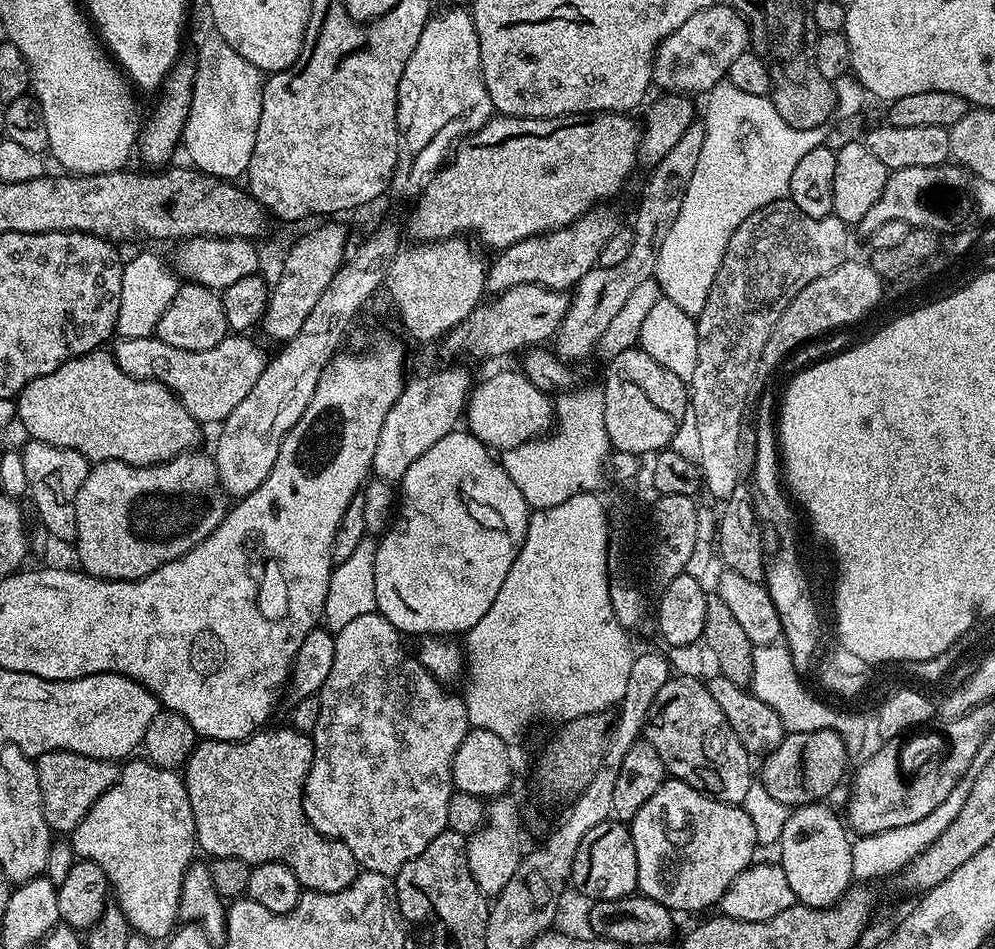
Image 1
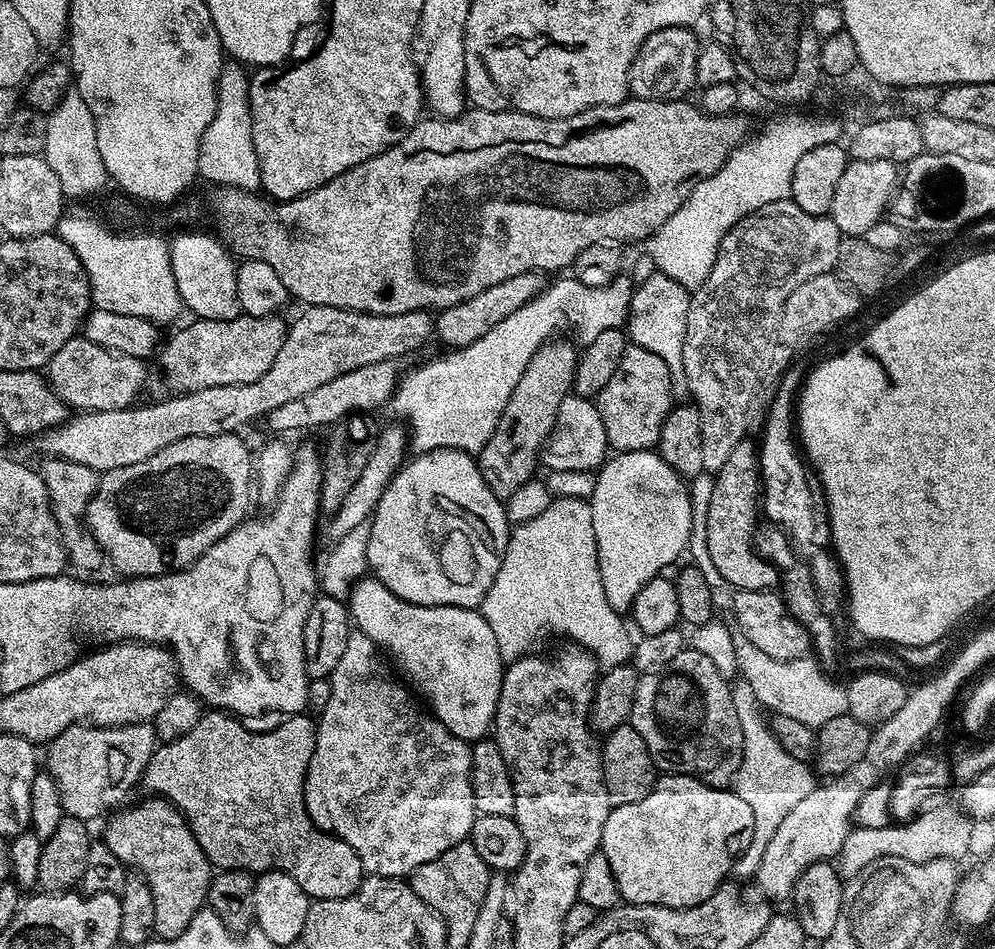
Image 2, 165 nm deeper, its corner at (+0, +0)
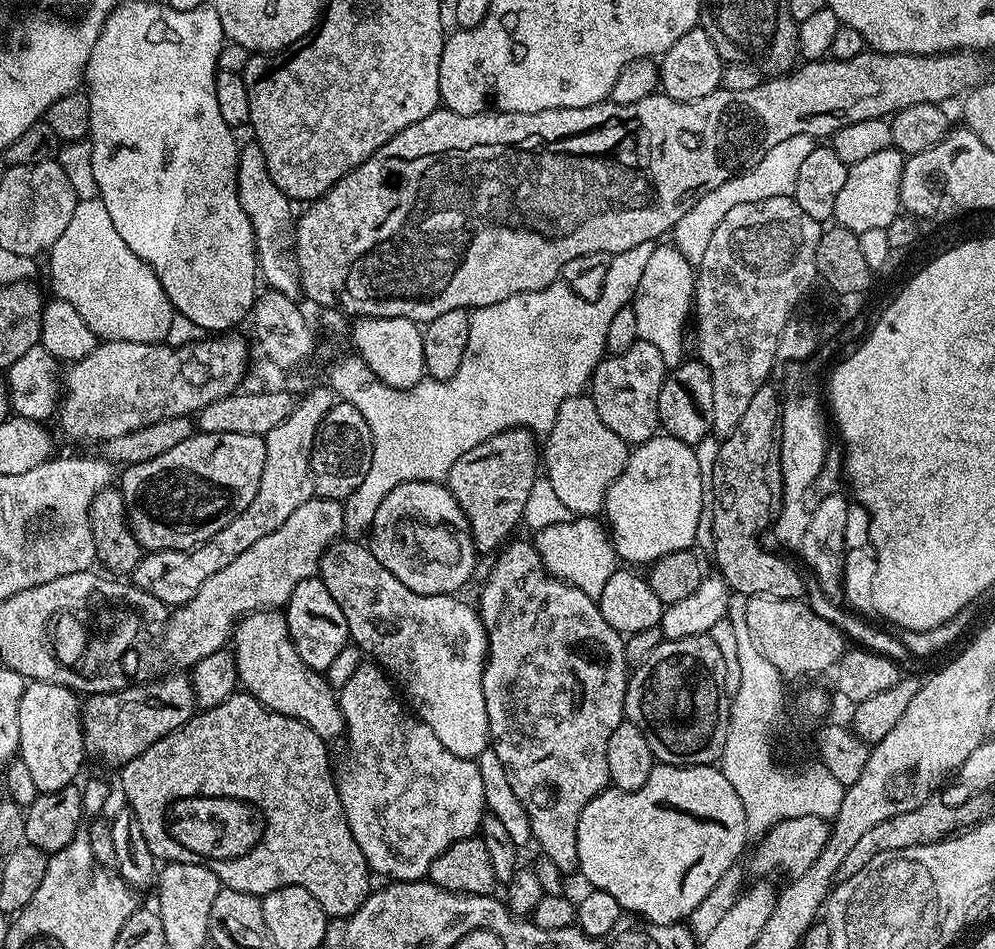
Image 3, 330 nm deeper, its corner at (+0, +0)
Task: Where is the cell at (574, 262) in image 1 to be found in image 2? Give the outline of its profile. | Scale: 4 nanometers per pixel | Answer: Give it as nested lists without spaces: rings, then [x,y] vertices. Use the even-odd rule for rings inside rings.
[[[523,272],[514,274],[514,278],[506,278],[506,282],[498,282],[498,286],[490,286],[482,290],[482,294],[474,294],[474,298],[466,298],[449,308],[439,309],[434,320],[434,336],[445,344],[445,349],[455,350],[470,346],[478,338],[482,338],[502,318],[514,314],[518,306],[526,306],[539,292],[546,287],[546,276],[542,272]]]

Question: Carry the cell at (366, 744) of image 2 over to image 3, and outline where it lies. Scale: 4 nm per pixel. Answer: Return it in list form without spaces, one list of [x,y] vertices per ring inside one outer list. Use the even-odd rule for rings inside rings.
[[[362,662],[358,670],[354,670],[350,682],[339,689],[338,699],[348,740],[348,765],[341,772],[339,769],[334,779],[350,834],[354,834],[358,850],[362,850],[375,875],[377,872],[385,876],[383,879],[388,882],[425,879],[434,858],[441,856],[454,842],[481,831],[486,809],[482,774],[478,774],[476,761],[450,754],[450,750],[438,742],[434,730],[409,711],[393,681],[375,662]]]

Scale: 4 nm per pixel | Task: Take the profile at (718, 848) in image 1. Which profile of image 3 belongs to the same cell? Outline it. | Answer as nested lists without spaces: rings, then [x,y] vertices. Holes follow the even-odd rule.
[[[657,763],[650,770],[650,778],[646,778],[646,786],[633,792],[611,786],[599,792],[590,802],[586,802],[586,810],[582,810],[582,818],[578,818],[578,872],[589,880],[591,887],[597,892],[605,892],[614,897],[621,910],[628,914],[649,920],[652,924],[679,924],[687,921],[692,911],[714,890],[718,878],[726,874],[737,863],[736,859],[744,852],[744,843],[749,843],[750,837],[746,826],[746,810],[742,810],[742,798],[726,782],[726,774],[719,768],[710,764],[661,764]]]

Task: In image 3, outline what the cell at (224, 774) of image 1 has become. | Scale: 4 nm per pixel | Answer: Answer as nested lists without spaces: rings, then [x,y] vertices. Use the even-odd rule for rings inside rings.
[[[237,690],[230,698],[226,698],[226,702],[197,711],[181,728],[166,734],[161,740],[154,742],[154,746],[142,750],[138,758],[123,764],[119,769],[120,788],[128,799],[127,807],[136,815],[138,826],[142,826],[146,846],[151,846],[152,842],[158,842],[160,846],[164,846],[164,862],[168,862],[168,854],[170,854],[170,862],[174,862],[174,852],[166,852],[166,850],[172,850],[172,846],[180,846],[182,850],[187,851],[189,848],[197,857],[201,854],[230,856],[254,842],[254,896],[262,898],[262,848],[264,848],[264,896],[282,886],[302,886],[310,890],[310,894],[314,894],[318,906],[322,906],[322,910],[329,918],[352,916],[354,910],[358,910],[358,906],[362,906],[362,902],[366,902],[368,897],[370,869],[362,850],[358,850],[358,842],[354,842],[354,834],[350,834],[350,826],[346,822],[346,814],[342,810],[340,795],[336,790],[334,767],[332,768],[331,762],[328,761],[328,748],[326,741],[318,734],[314,734],[314,730],[310,730],[310,726],[306,726],[301,720],[295,720],[286,714],[270,712],[250,693]]]

